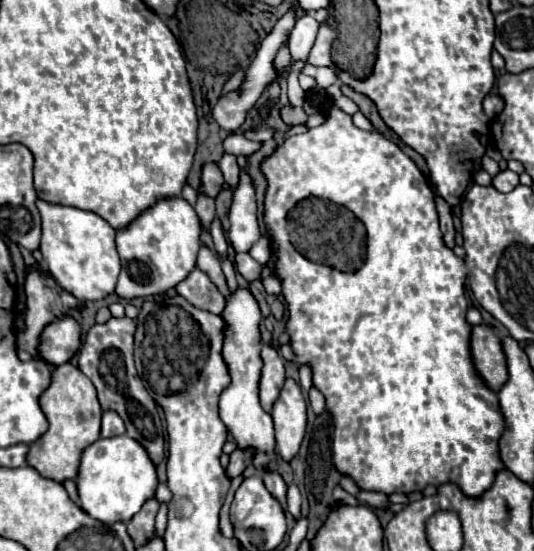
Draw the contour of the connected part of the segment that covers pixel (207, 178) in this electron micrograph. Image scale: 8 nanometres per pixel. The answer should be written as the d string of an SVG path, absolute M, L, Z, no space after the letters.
M205 164L197 192L203 194L203 196L215 198L221 192L221 188L223 188L223 174L221 174L219 166L217 164Z

